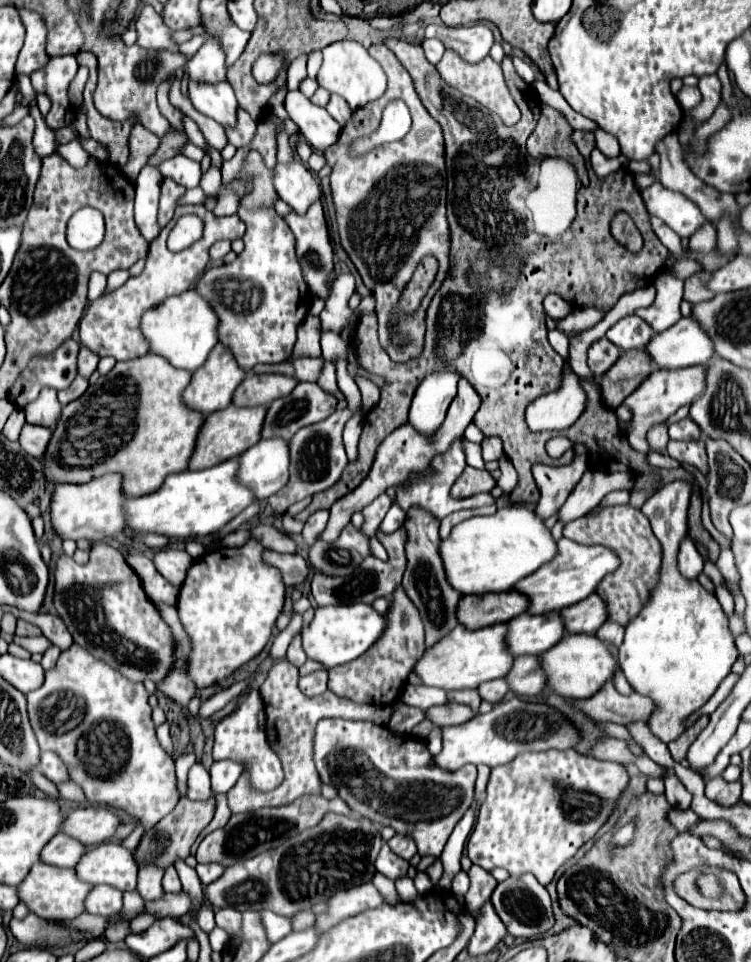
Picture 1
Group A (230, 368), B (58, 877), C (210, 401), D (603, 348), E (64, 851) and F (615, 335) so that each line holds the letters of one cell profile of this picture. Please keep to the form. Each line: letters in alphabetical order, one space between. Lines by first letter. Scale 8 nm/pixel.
A C
B
D
E
F

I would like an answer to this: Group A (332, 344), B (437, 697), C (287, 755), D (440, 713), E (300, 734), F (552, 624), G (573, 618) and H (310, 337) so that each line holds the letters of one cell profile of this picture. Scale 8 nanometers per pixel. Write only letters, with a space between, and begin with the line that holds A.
A
B
C E
D
F
G
H

